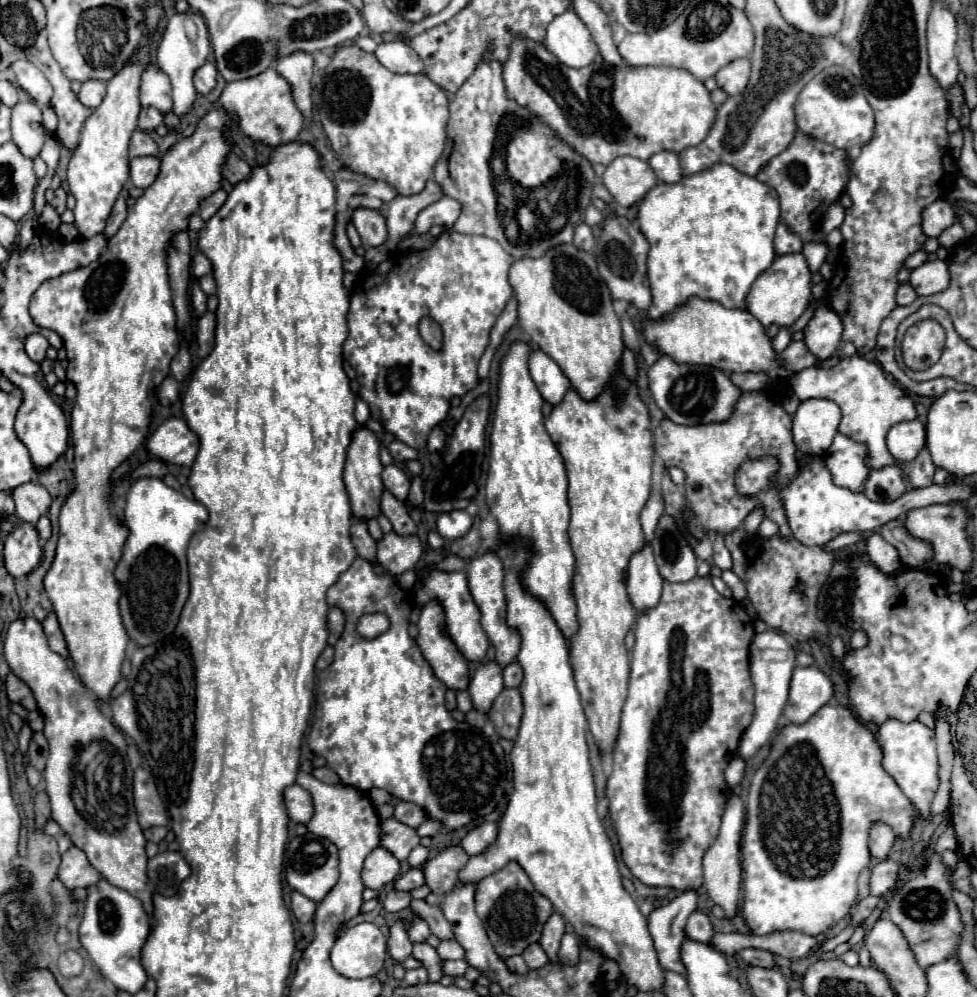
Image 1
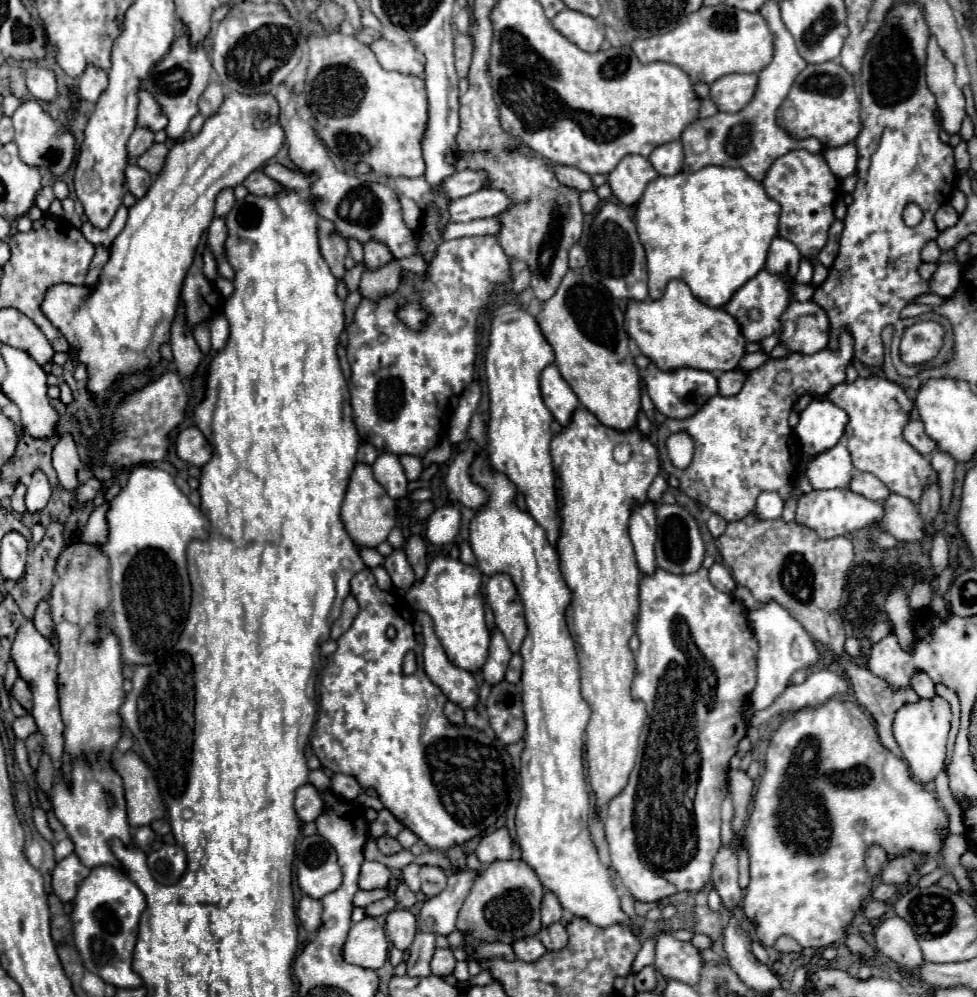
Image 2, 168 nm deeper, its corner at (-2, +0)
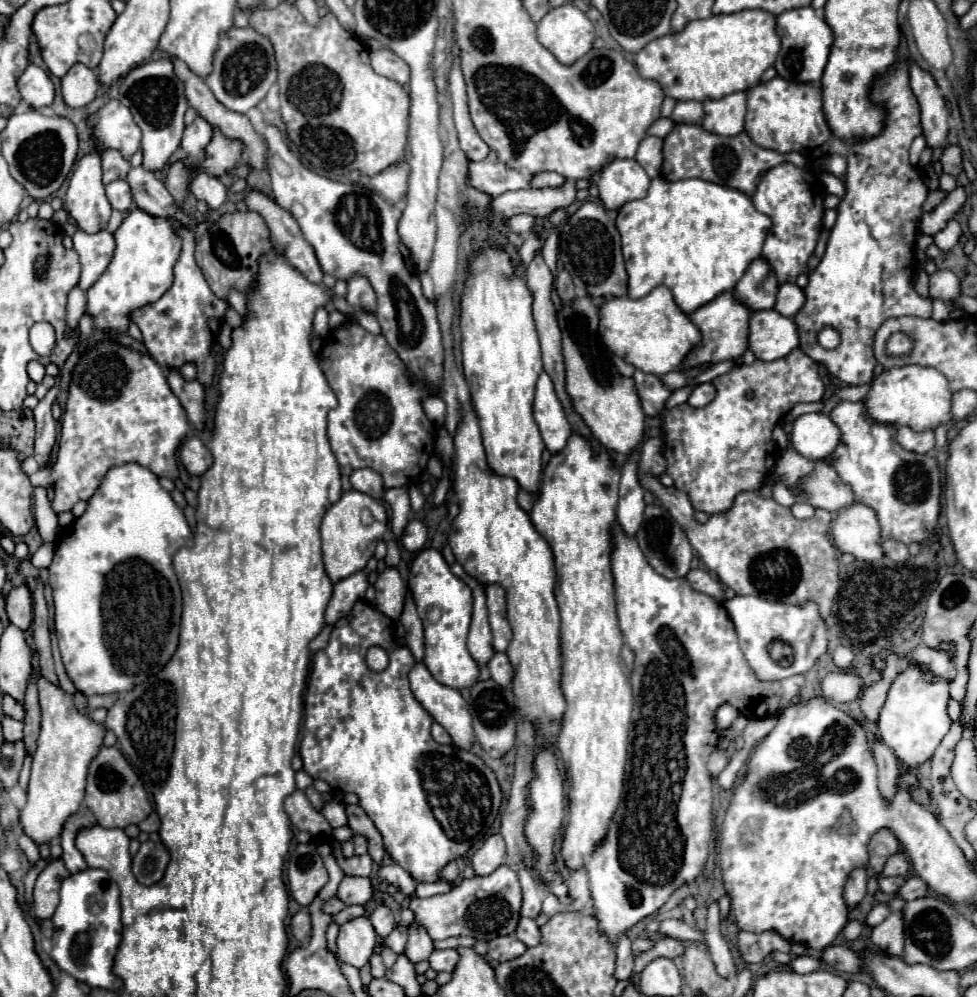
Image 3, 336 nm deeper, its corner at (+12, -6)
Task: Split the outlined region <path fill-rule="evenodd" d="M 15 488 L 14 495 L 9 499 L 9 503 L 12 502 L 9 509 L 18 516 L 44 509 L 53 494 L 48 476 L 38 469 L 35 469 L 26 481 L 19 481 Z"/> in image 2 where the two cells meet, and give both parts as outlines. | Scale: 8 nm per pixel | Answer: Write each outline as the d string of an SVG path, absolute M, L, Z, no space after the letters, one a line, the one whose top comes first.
M35 469L27 477L26 484L25 505L27 507L27 514L44 509L44 506L47 505L49 498L53 494L53 488L48 481L48 476L43 471Z
M19 481L15 488L14 495L9 499L9 503L12 502L12 507L9 505L9 509L18 516L27 515L27 507L25 505L25 495L27 493L26 481Z

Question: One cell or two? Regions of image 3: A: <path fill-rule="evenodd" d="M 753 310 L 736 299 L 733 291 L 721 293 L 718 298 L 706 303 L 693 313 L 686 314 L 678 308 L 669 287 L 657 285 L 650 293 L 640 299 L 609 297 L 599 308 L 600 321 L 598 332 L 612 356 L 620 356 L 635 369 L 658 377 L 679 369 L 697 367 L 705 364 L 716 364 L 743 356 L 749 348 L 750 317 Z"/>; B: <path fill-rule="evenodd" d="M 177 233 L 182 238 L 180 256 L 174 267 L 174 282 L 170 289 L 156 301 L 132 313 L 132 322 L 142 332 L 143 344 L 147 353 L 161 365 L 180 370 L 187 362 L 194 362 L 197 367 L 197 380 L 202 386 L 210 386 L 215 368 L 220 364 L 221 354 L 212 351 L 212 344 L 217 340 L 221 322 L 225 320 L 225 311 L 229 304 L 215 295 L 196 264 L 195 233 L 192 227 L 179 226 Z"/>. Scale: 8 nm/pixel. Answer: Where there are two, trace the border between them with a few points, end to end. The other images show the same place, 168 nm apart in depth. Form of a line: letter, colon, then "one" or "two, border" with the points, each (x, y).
A: two, border (689, 314), (689, 319), (701, 332), (701, 340), (683, 359), (681, 368)
B: one

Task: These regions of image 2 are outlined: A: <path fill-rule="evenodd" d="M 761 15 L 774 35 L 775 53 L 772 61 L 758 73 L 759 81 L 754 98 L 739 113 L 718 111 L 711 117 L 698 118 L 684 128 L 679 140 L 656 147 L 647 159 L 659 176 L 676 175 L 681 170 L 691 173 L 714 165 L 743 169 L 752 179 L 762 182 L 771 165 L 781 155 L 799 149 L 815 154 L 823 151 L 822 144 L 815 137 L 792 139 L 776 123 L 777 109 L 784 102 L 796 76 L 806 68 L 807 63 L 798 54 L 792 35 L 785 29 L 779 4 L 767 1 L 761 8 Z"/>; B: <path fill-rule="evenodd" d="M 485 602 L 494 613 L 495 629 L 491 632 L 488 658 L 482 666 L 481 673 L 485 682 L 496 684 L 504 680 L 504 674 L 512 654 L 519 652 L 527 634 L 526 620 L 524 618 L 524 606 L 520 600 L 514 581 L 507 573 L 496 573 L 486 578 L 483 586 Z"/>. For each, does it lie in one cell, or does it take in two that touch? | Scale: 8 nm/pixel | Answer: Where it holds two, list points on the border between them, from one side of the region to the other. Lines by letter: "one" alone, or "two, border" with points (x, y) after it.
A: two, border (679, 139), (682, 145), (683, 169)
B: two, border (496, 627), (503, 635), (507, 647), (512, 653)

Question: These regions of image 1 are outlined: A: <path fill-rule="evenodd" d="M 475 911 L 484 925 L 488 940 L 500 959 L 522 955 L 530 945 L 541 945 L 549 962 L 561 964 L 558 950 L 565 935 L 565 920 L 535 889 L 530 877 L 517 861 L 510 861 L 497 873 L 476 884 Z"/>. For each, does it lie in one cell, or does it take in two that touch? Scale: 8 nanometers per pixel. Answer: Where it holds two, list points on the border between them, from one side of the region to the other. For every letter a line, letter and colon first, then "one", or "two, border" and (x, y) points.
A: two, border (555, 912), (543, 925), (539, 943)

